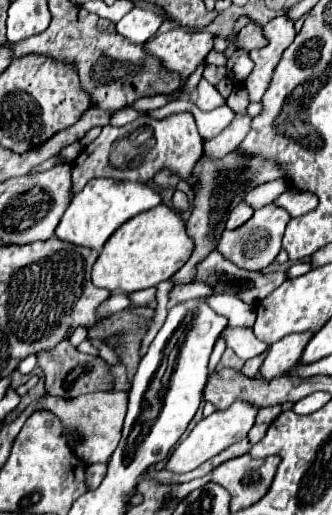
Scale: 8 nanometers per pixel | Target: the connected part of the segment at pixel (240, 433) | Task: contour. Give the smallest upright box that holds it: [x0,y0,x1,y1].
[165,401,257,475]

